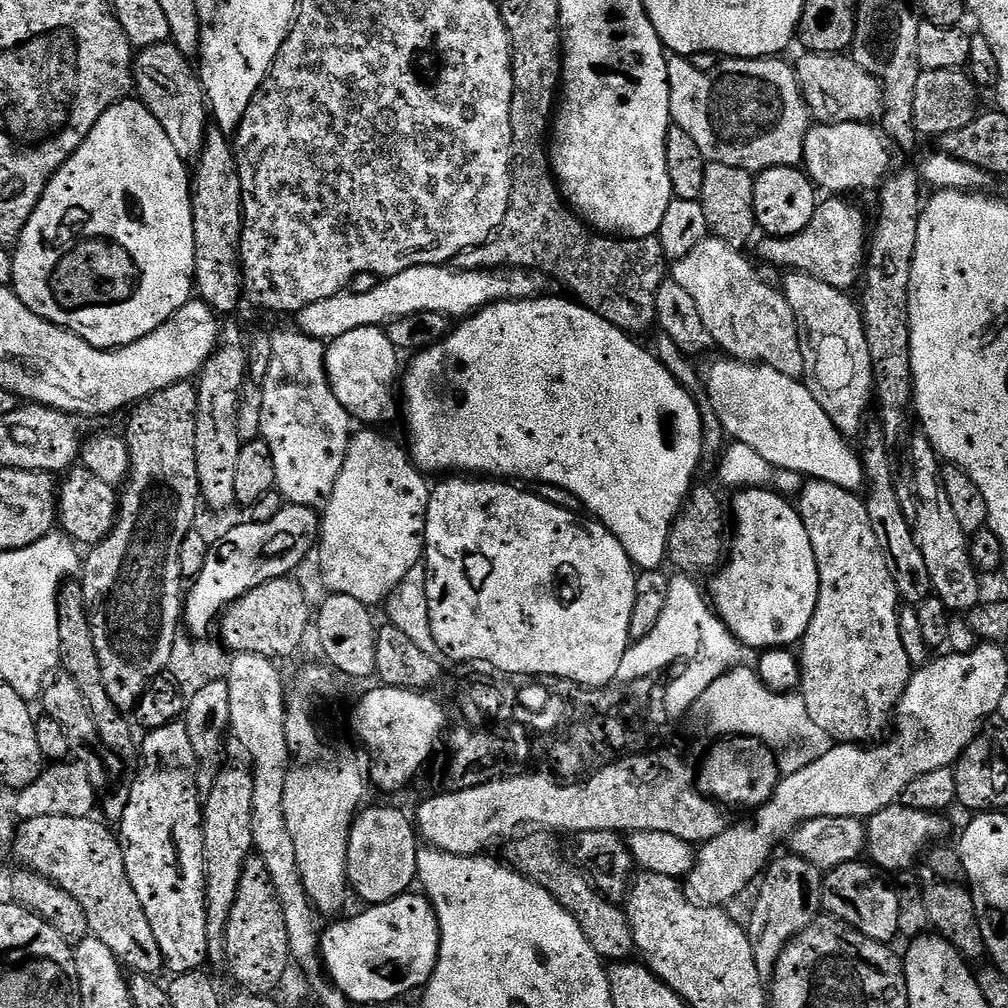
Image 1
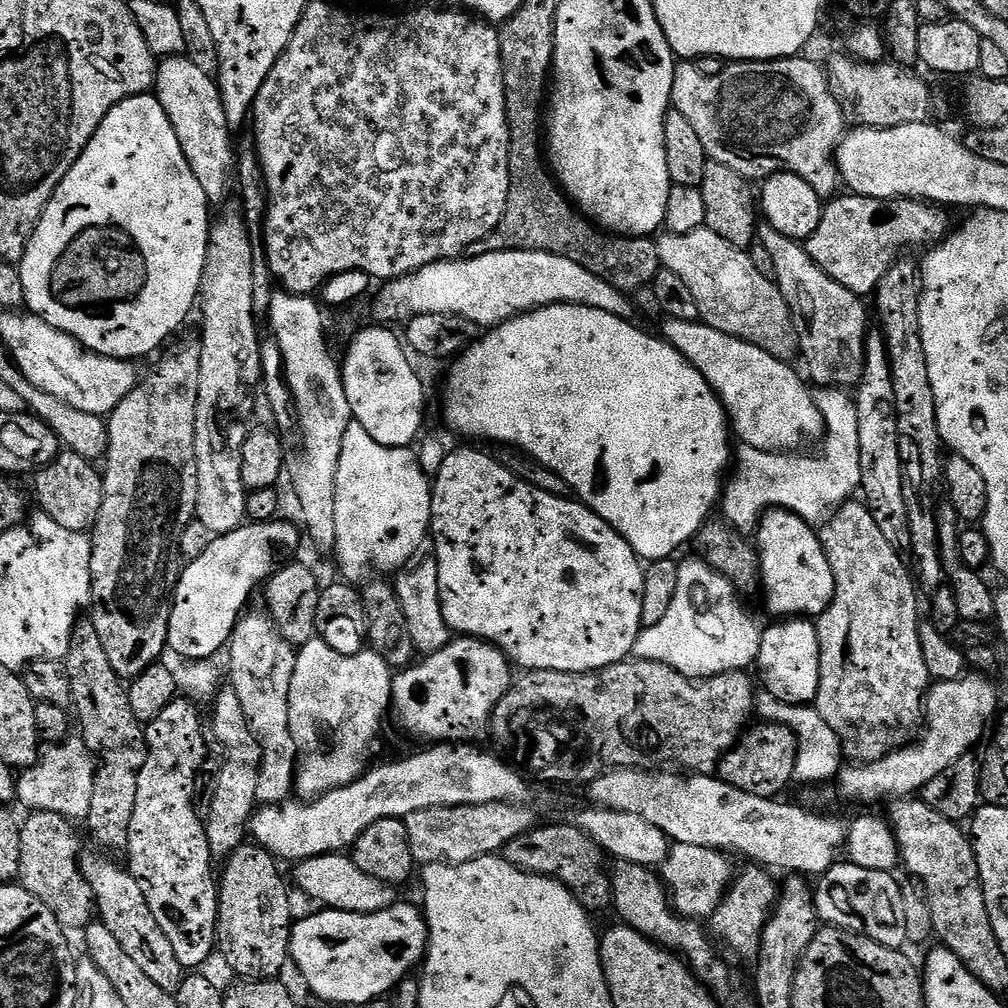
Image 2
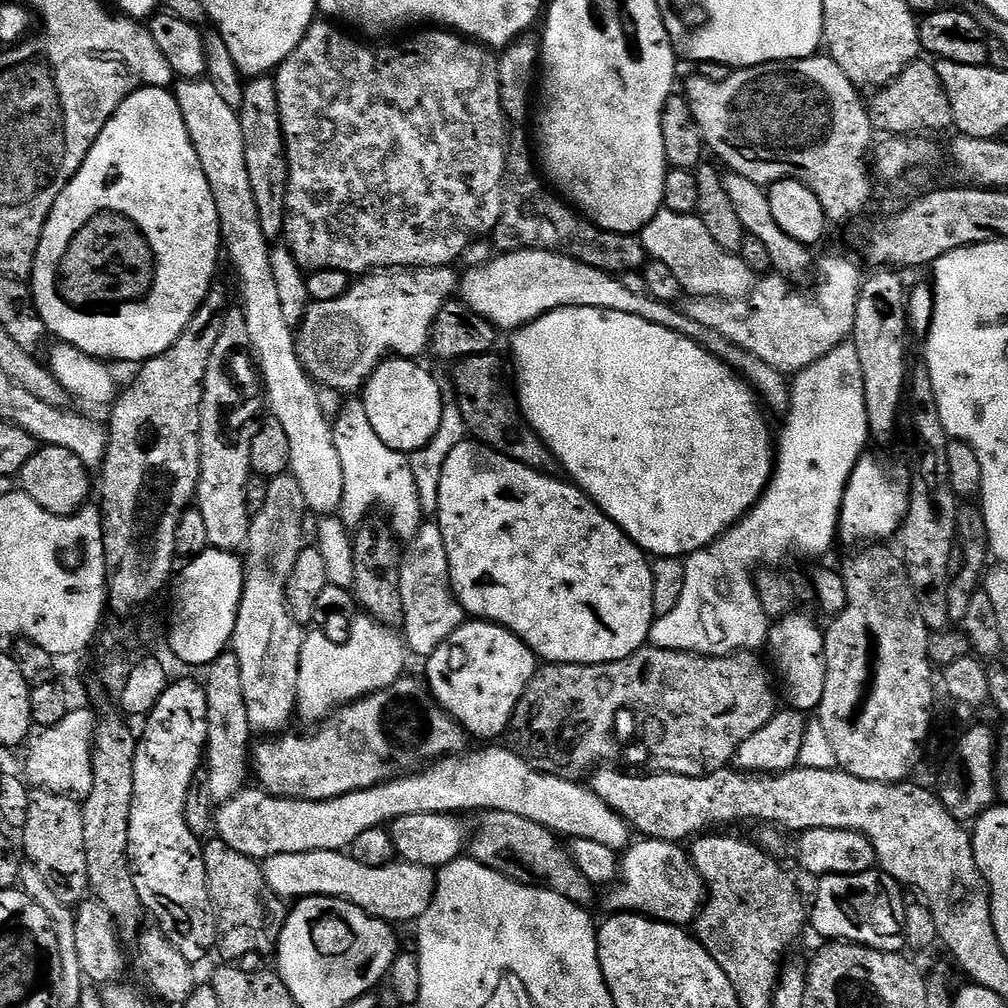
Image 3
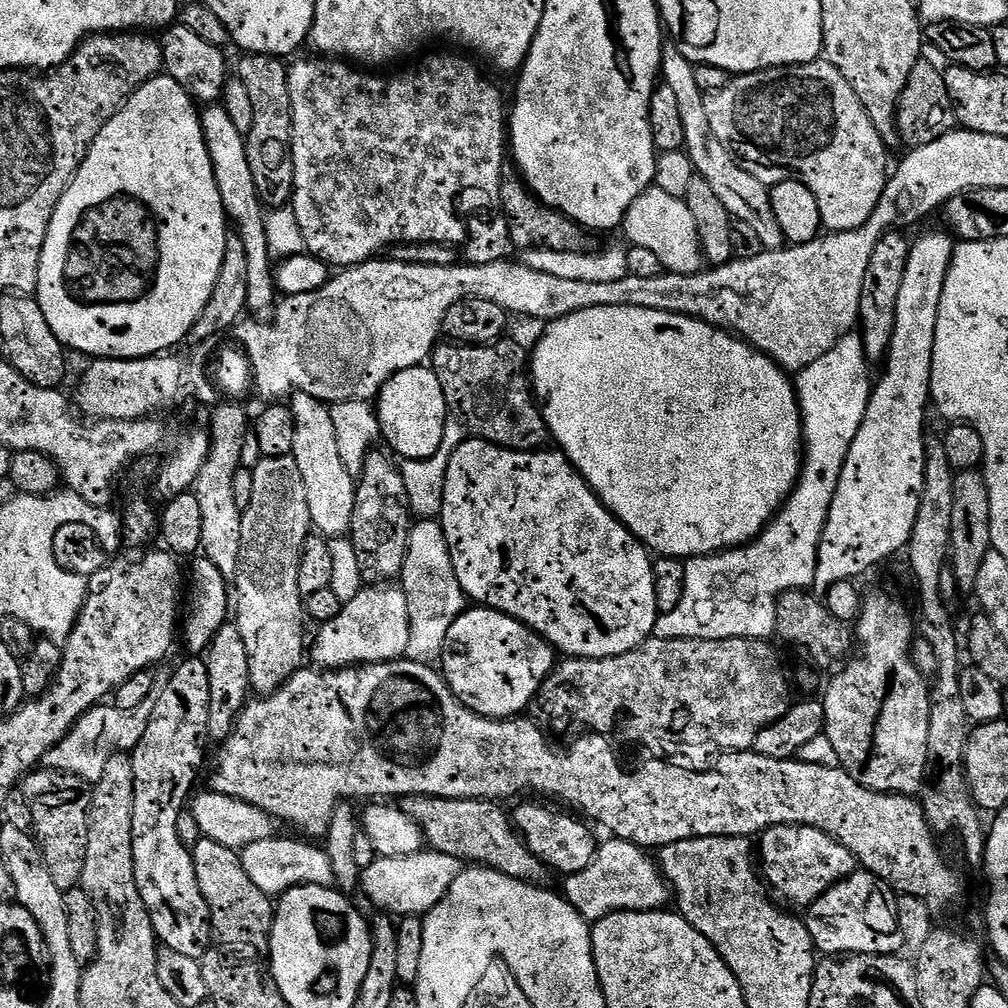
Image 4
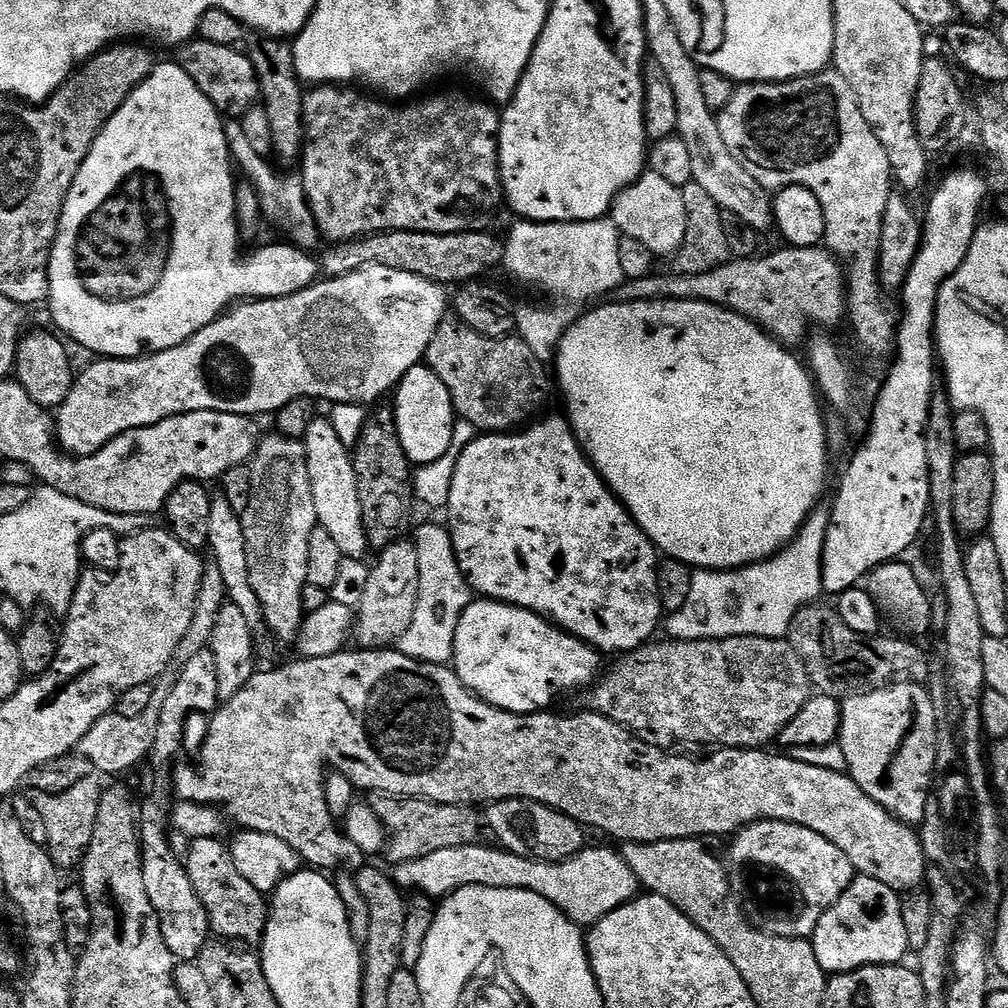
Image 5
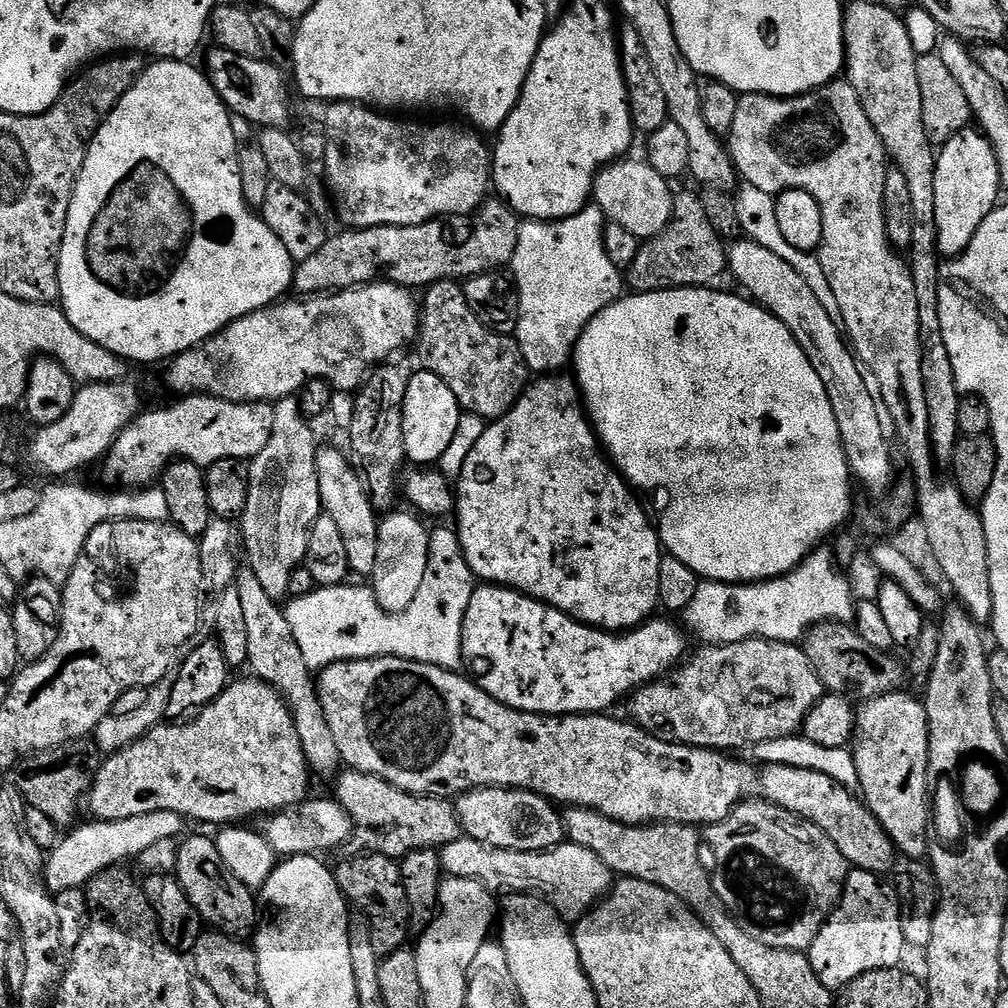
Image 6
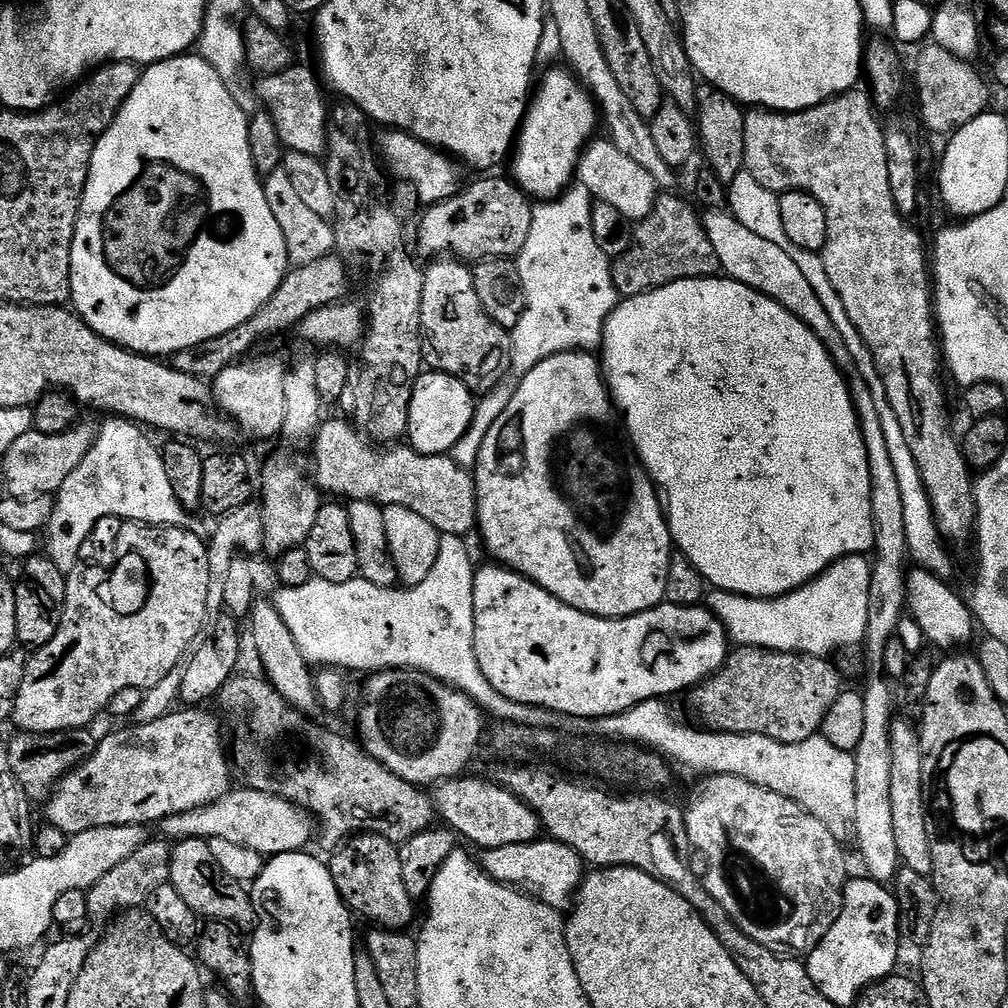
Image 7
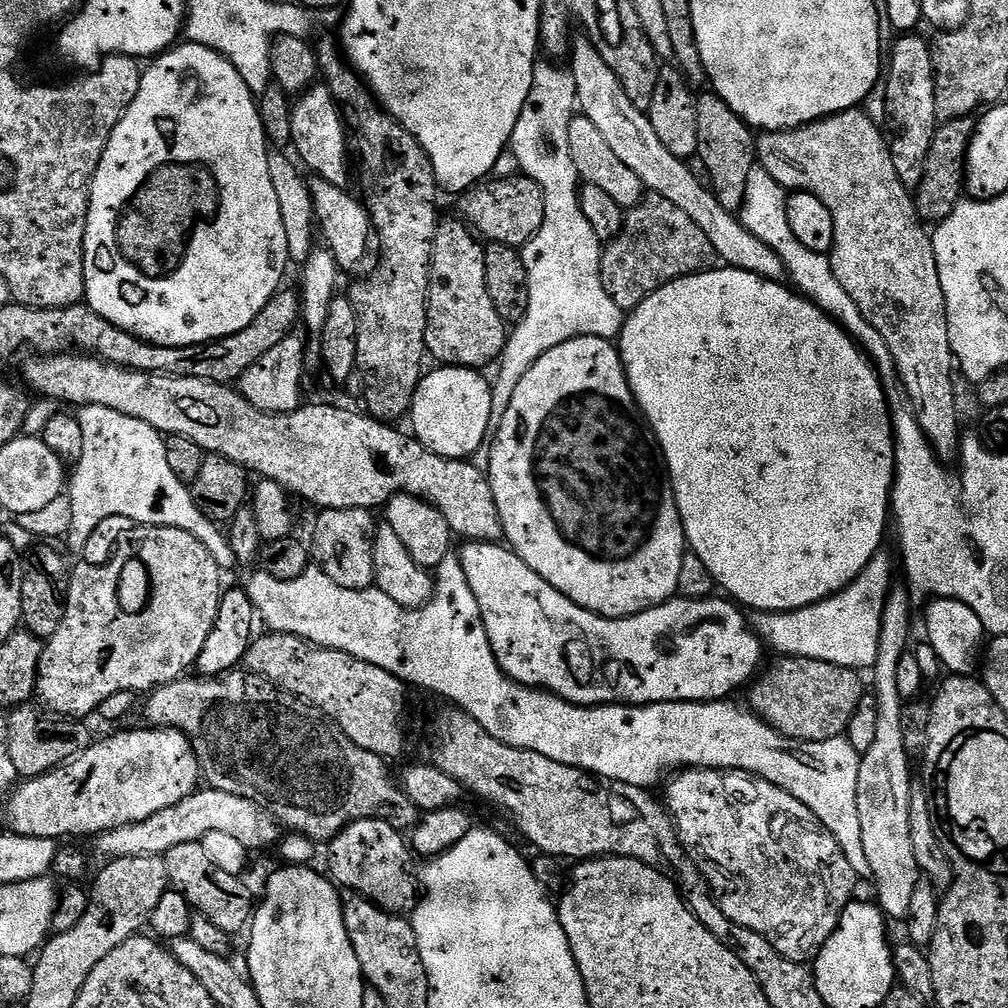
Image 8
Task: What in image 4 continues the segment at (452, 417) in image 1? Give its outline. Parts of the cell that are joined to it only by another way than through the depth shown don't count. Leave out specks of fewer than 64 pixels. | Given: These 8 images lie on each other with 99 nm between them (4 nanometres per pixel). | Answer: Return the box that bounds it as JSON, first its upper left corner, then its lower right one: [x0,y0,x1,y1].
[530,306,804,558]

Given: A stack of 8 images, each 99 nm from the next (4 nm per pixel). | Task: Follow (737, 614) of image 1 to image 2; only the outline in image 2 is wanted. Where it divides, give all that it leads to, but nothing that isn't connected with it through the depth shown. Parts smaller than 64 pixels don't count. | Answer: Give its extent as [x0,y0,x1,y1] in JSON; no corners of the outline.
[754,508,834,618]

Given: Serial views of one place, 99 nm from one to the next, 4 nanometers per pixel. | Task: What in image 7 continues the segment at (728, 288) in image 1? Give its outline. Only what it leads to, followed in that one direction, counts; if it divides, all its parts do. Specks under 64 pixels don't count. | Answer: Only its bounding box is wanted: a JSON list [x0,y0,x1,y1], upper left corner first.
[578,138,658,222]

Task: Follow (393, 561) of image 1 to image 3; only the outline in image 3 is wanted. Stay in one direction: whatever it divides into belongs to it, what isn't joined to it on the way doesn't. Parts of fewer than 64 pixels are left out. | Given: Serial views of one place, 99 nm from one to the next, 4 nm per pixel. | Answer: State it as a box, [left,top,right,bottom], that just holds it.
[332,398,426,542]

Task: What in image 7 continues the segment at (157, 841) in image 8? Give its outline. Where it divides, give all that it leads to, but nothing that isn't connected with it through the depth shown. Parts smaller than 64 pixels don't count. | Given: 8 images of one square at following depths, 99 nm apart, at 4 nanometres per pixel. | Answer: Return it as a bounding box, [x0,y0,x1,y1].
[158,786,314,858]

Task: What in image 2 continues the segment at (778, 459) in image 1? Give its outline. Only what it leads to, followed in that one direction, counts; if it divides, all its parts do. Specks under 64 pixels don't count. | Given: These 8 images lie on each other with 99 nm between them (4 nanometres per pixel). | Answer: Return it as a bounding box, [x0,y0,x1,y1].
[663,319,825,452]

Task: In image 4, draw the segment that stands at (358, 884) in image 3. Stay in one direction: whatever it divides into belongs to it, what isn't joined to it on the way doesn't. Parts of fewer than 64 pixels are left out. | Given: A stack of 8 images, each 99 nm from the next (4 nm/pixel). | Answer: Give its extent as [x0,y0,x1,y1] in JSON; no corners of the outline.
[240,838,462,918]

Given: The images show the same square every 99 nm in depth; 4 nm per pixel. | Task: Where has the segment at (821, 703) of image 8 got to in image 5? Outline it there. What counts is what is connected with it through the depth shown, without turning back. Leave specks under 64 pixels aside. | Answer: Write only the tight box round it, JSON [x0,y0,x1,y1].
[591,636,814,749]

